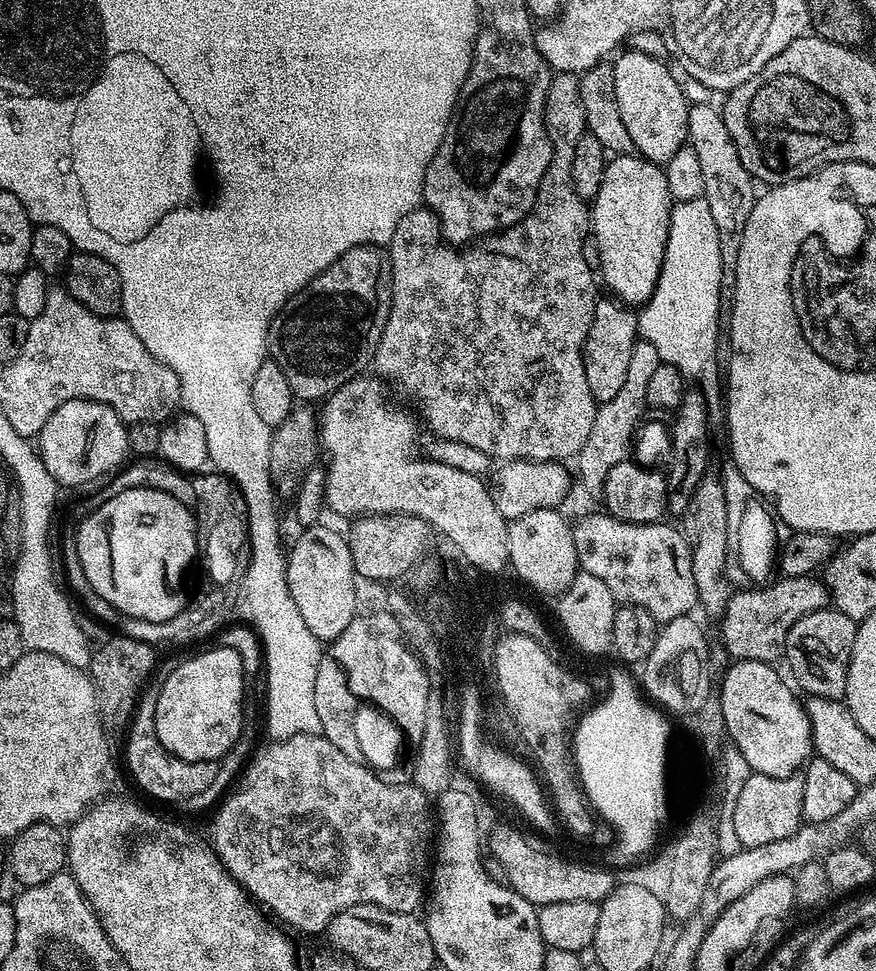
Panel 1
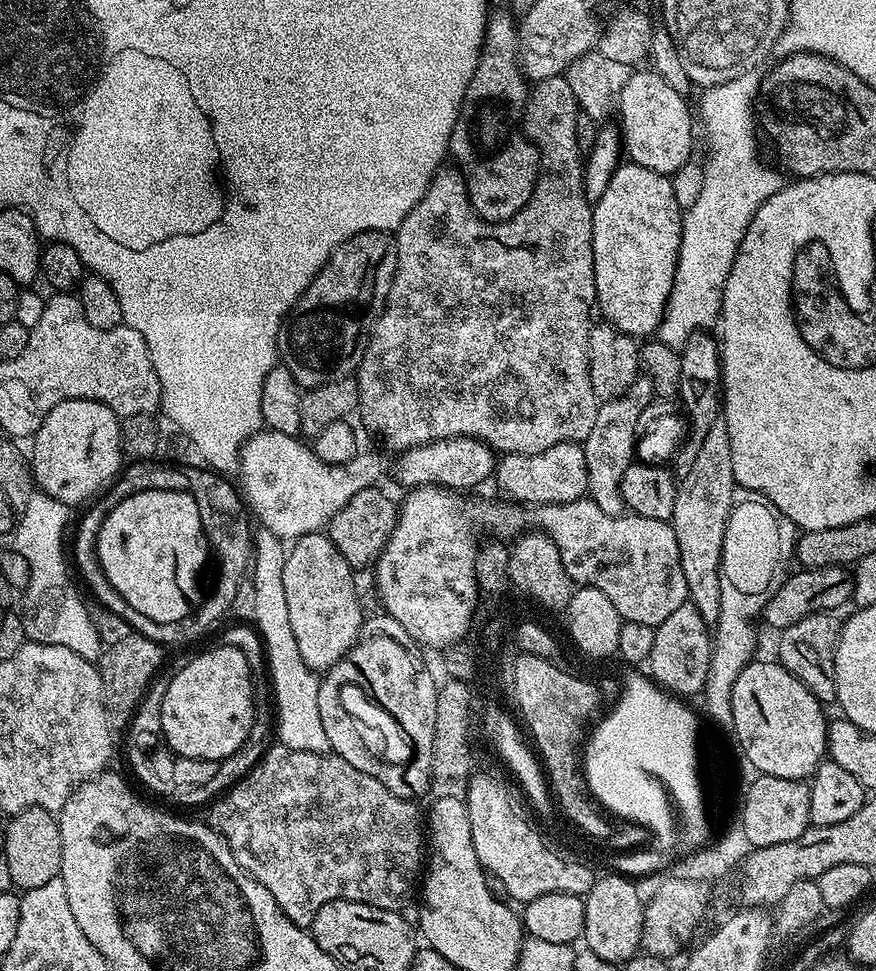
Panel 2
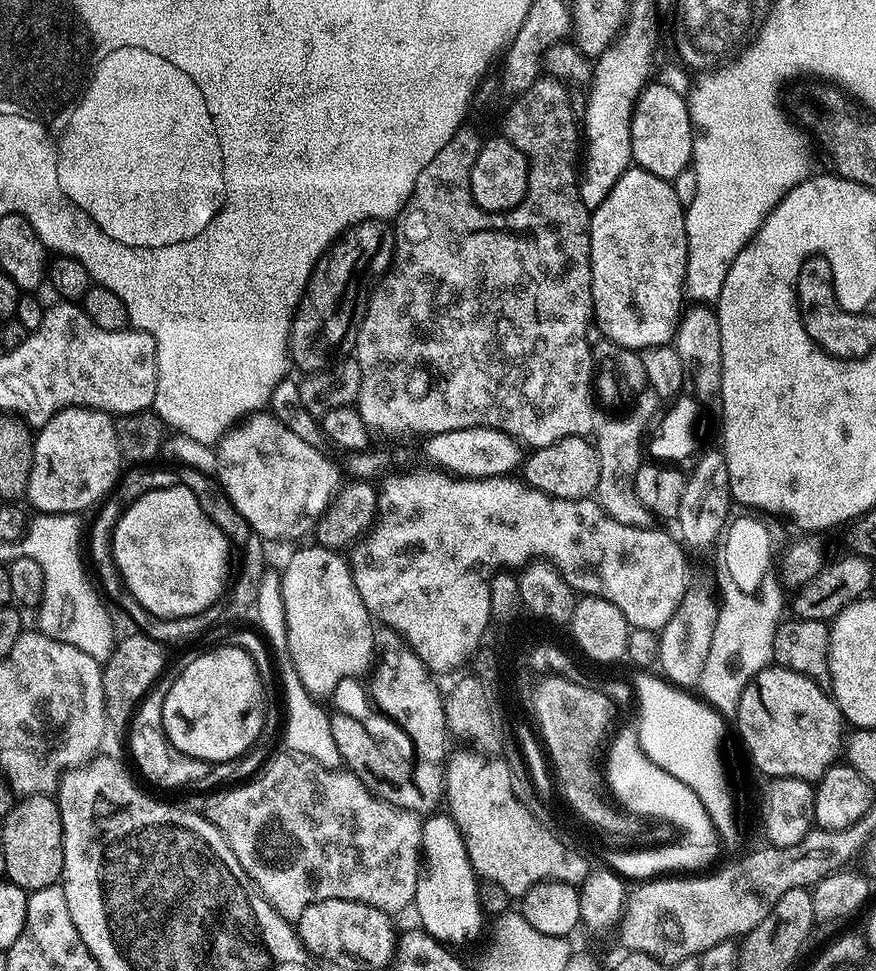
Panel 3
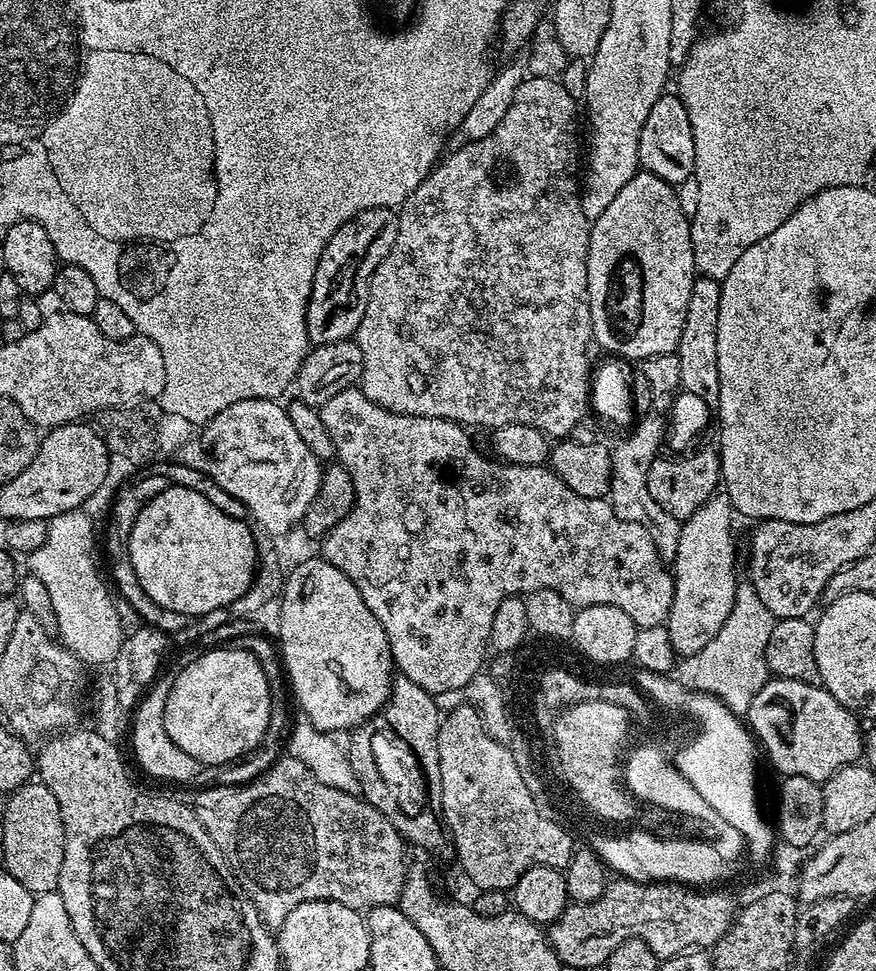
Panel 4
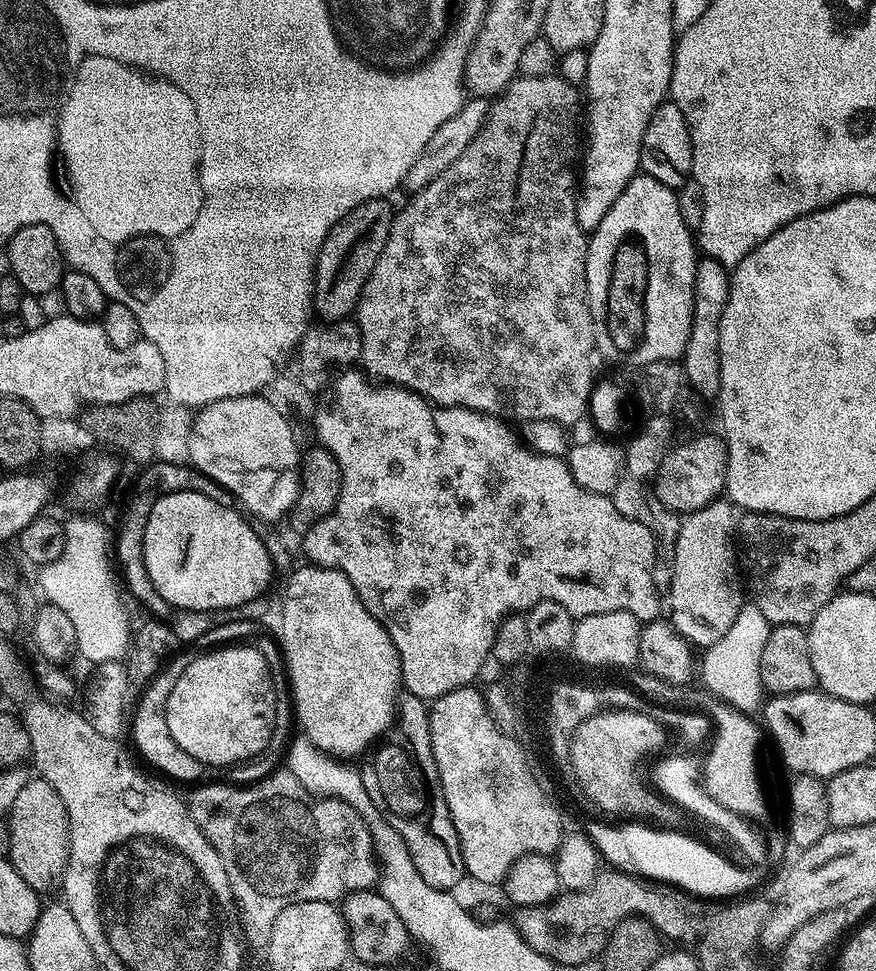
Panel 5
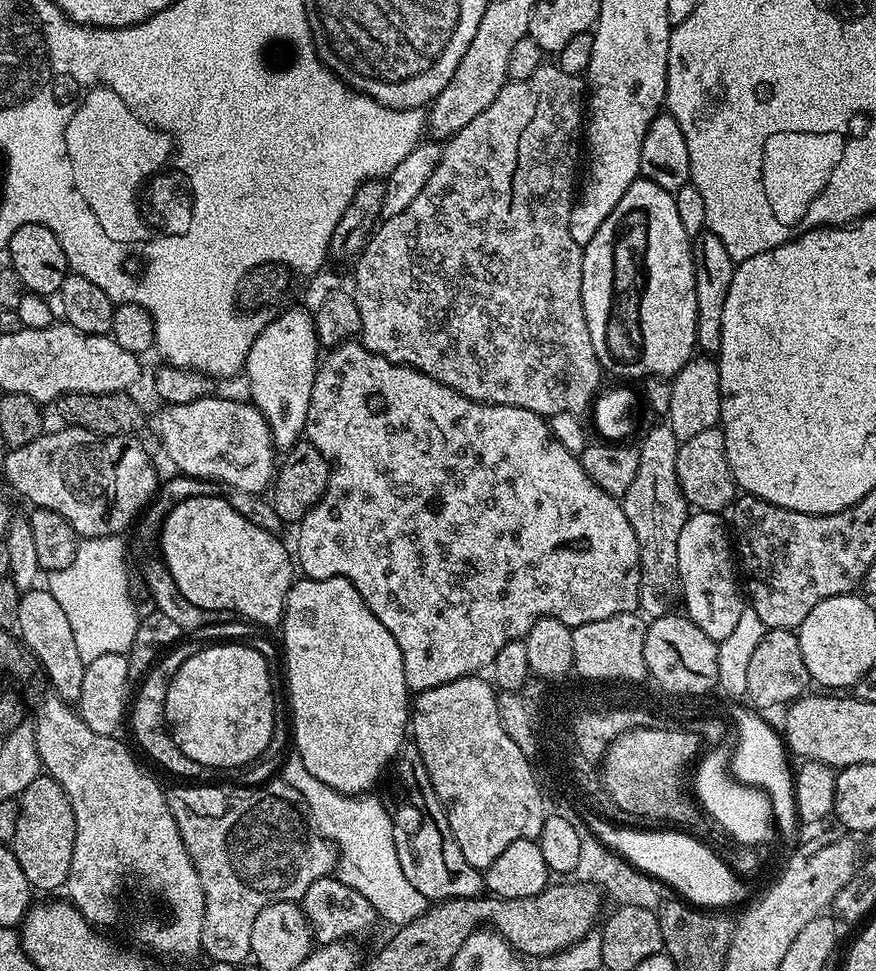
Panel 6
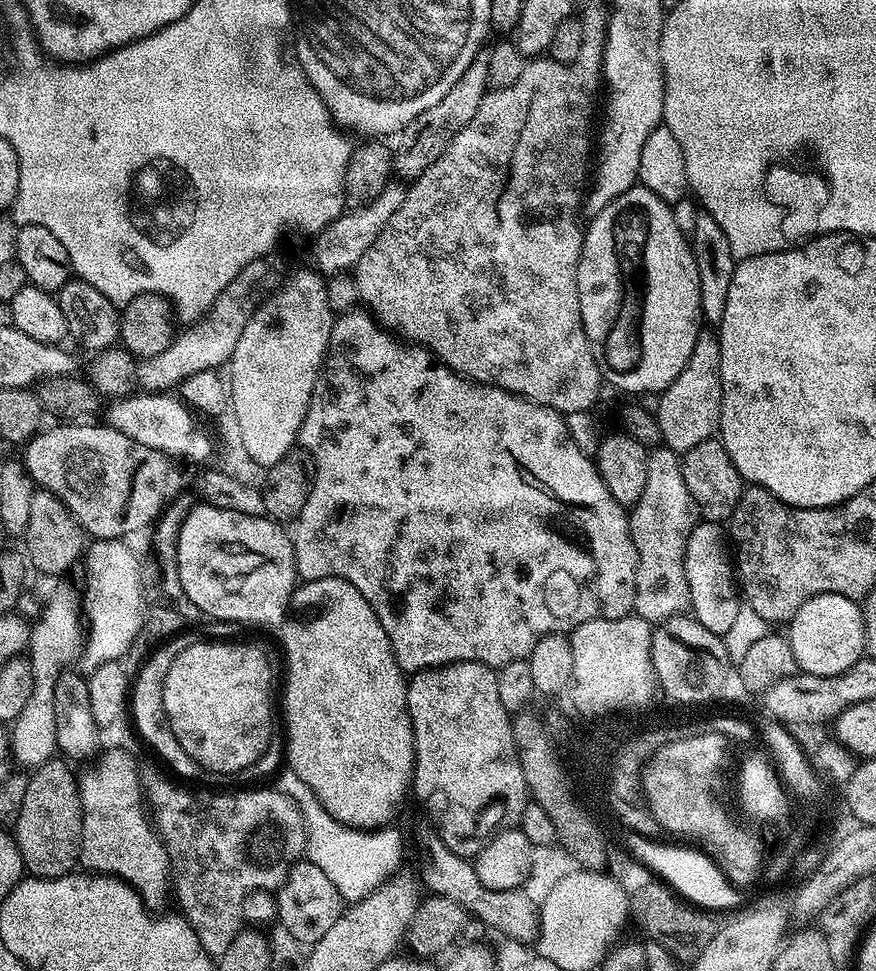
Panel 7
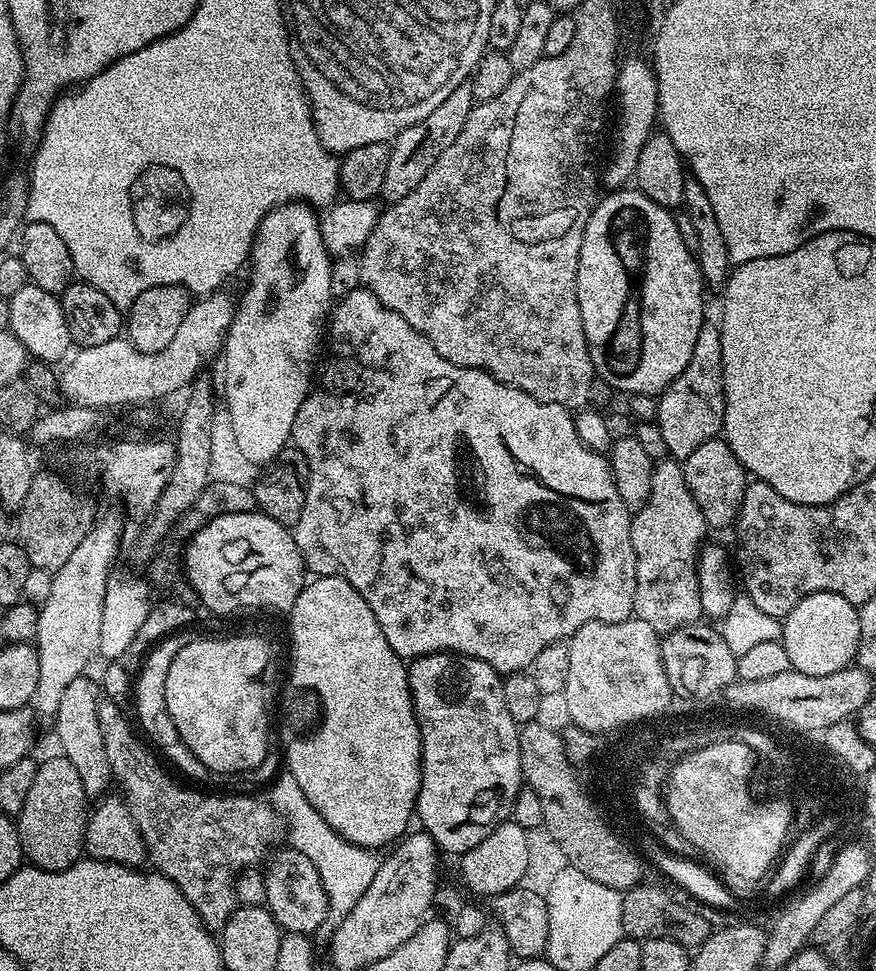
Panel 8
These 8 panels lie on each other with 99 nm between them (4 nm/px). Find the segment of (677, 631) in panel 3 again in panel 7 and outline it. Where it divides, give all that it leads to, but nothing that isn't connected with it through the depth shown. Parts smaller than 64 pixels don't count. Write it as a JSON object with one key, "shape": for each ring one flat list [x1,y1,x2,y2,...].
{"shape":[[696,523,686,542,684,569,691,615,695,616,702,626,706,626,706,630,724,636,742,607,742,593,738,587,737,573,734,571,734,560,730,555,730,544,726,539,725,529,719,523]]}

